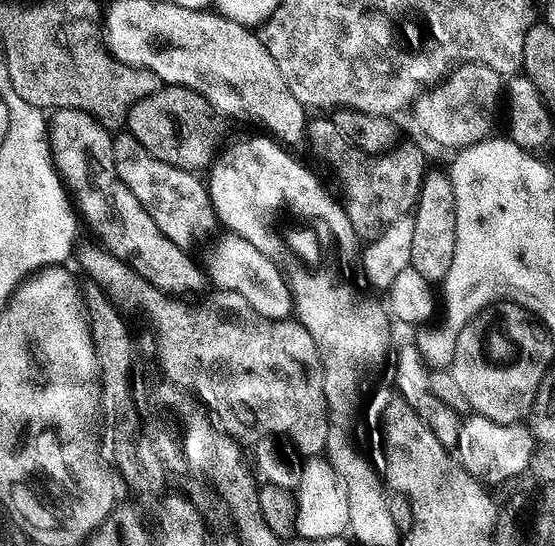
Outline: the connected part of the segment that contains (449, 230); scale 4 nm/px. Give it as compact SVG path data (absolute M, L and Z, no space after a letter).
M429 168L420 182L420 196L416 199L414 212L411 214L414 227L414 240L410 246L411 268L418 271L430 283L443 282L450 271L450 263L454 263L454 243L456 242L456 212L454 211L454 187L450 183L447 172L443 168Z

